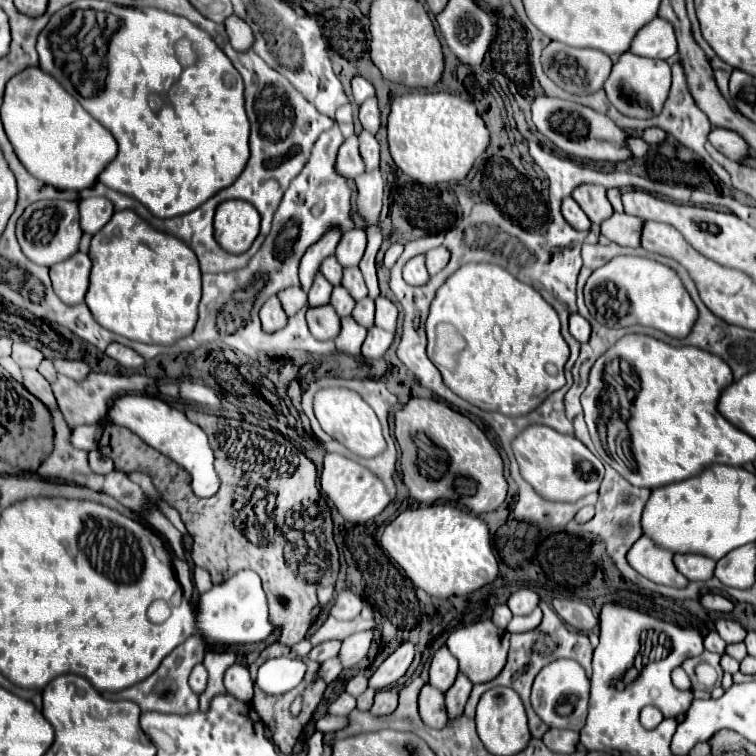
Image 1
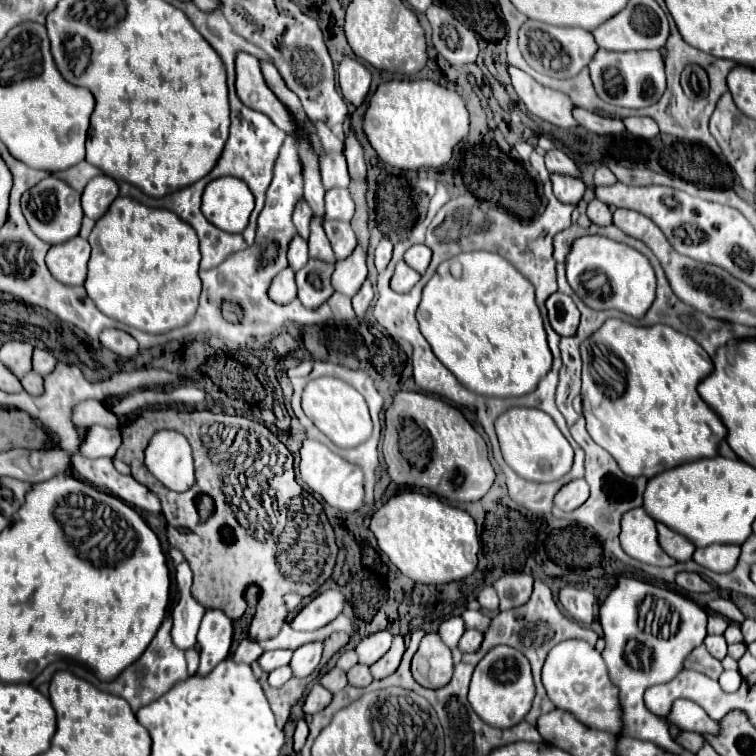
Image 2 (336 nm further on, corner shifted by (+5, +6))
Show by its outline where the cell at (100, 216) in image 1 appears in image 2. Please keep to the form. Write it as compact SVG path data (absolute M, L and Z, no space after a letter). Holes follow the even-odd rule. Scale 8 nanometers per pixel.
M108 175L94 177L82 193L84 215L90 219L100 219L116 197L118 197L118 183L112 177Z

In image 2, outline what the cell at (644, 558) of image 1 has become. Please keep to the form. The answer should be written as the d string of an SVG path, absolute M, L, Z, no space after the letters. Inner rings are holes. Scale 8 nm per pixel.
M638 507L622 517L622 533L620 533L620 545L624 553L634 557L636 561L642 561L646 565L656 567L672 567L676 561L668 557L660 545L658 545L658 533L656 533L656 521L648 517L648 513Z

